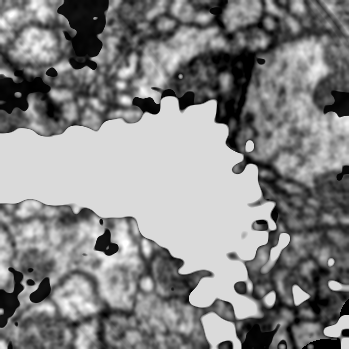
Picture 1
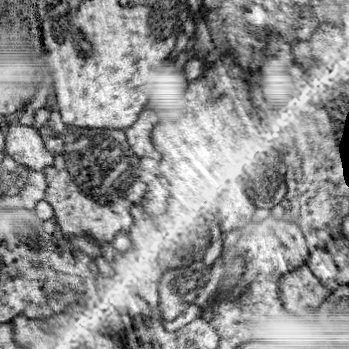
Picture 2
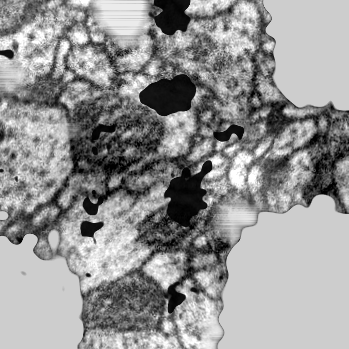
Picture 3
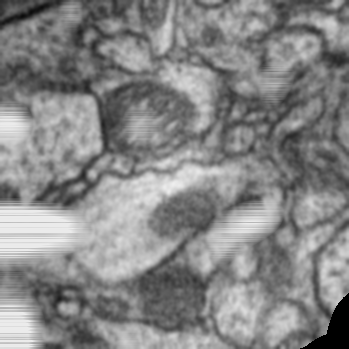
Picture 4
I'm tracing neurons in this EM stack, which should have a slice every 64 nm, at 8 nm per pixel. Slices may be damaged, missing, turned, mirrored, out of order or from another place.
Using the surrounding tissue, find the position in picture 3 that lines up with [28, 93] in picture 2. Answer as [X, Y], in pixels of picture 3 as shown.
[38, 68]

